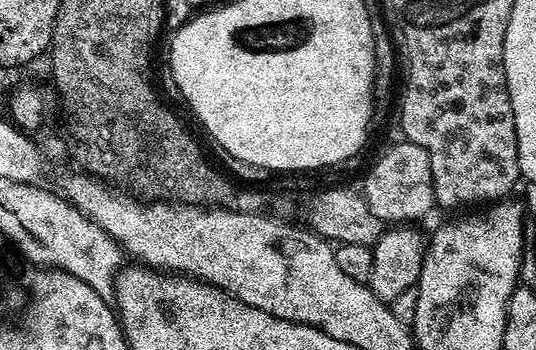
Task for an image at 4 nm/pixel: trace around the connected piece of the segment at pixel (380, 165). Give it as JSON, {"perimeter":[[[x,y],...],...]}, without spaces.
{"perimeter":[[[406,142],[388,146],[385,151],[387,152],[372,165],[371,172],[363,179],[363,200],[384,224],[407,225],[422,220],[423,215],[437,205],[433,193],[431,162],[425,149]]]}

